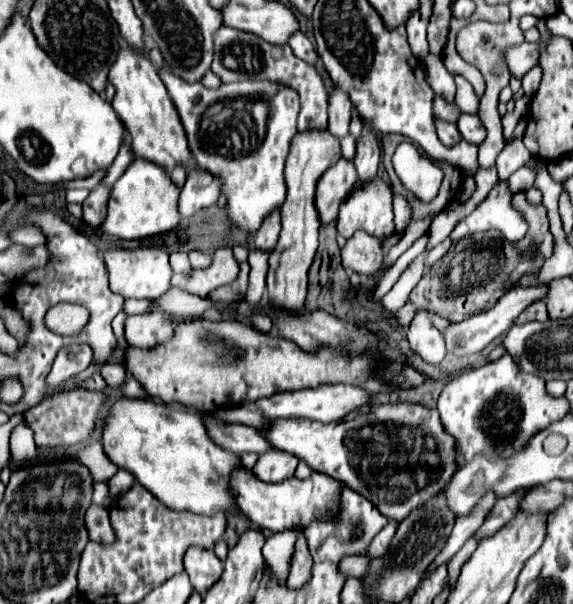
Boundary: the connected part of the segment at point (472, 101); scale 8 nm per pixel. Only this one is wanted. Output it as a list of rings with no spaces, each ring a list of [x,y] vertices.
[[[454,76],[456,80],[456,104],[460,106],[462,112],[470,112],[470,114],[478,114],[480,112],[480,98],[474,94],[472,86],[464,80]]]

